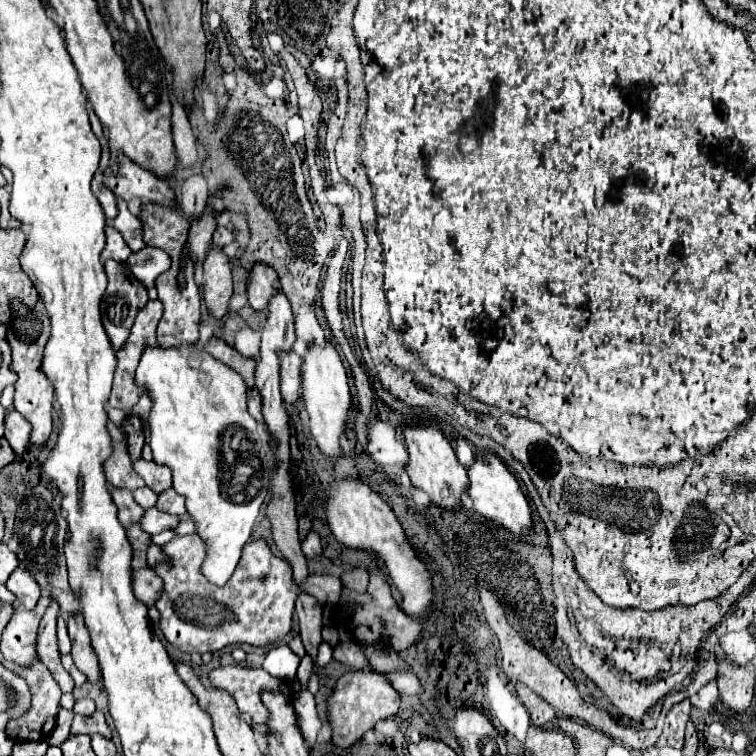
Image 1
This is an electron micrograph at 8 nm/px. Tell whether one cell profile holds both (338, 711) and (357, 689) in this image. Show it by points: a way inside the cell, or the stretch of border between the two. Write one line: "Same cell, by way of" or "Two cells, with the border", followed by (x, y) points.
Same cell, by way of (346, 701)

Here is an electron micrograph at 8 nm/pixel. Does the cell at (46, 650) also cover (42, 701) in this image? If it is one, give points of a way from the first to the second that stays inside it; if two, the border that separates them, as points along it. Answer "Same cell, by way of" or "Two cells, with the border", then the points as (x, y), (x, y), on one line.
Two cells, with the border (37, 658), (41, 660), (41, 662), (48, 668), (48, 671), (51, 673), (51, 676), (53, 676), (55, 682), (59, 684), (61, 690), (64, 693)

